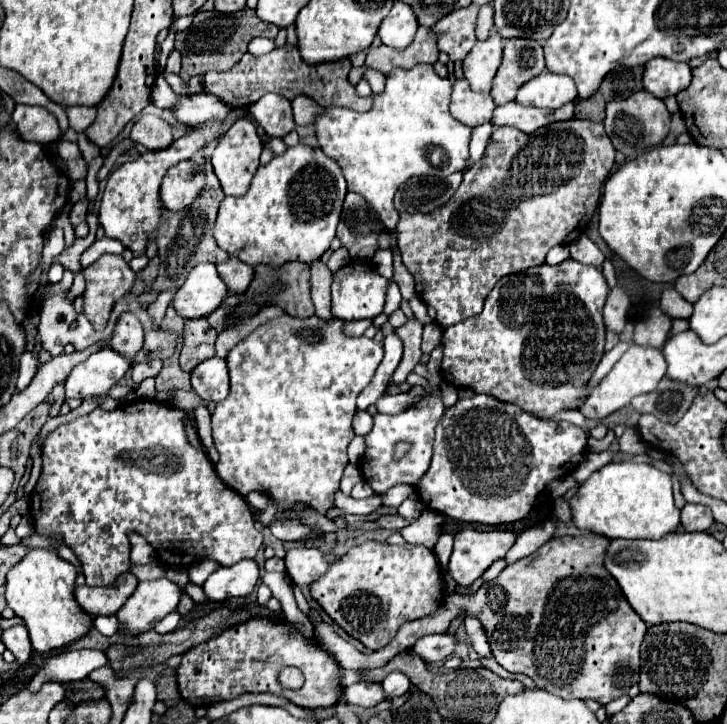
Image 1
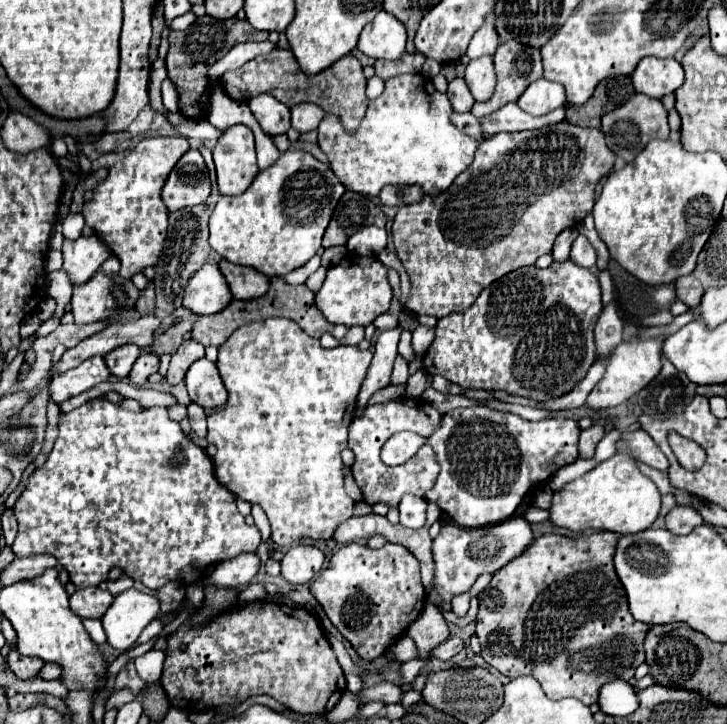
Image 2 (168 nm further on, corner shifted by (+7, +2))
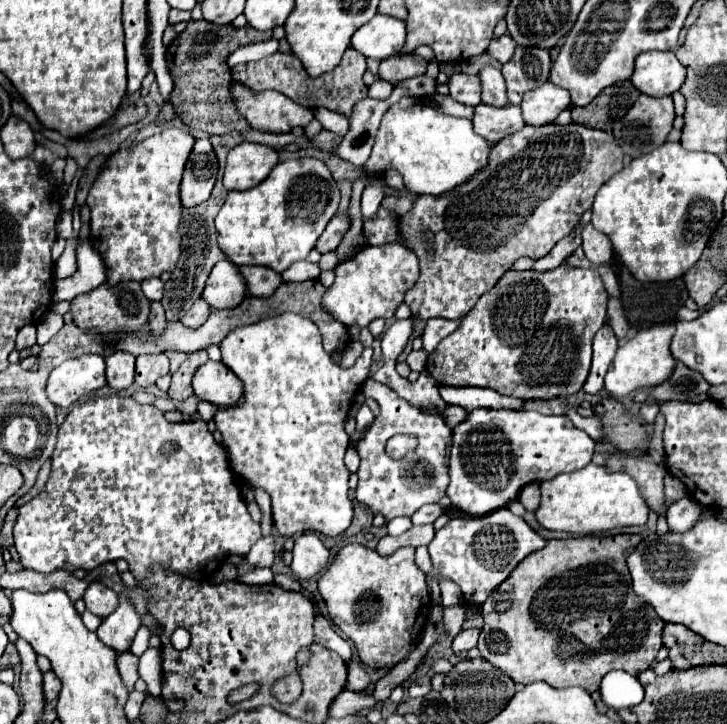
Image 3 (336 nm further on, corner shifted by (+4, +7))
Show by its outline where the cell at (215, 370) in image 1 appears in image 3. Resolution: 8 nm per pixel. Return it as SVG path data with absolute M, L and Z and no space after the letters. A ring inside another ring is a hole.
M210 360L202 364L200 370L196 370L192 386L194 394L200 400L212 402L220 408L236 404L244 394L242 380L222 362L210 362Z

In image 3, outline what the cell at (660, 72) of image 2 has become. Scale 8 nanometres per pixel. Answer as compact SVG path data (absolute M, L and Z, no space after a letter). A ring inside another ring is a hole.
M644 52L636 58L632 84L648 96L660 98L674 94L686 78L686 68L674 52Z

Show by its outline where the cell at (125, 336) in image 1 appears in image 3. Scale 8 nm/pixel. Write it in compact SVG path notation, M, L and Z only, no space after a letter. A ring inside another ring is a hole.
M114 352L106 358L106 382L114 390L124 390L134 382L134 360L128 352Z

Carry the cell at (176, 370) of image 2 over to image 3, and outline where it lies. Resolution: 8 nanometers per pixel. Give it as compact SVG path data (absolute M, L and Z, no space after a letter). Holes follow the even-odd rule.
M206 350L192 352L188 356L188 360L180 366L180 370L172 374L172 384L170 384L168 396L172 400L186 400L186 398L190 398L194 394L194 390L192 390L192 376L200 368L200 364L206 364L206 362L208 362Z

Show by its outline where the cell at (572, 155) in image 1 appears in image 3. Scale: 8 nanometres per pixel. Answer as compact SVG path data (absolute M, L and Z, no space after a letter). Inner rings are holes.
M580 124L524 126L520 132L510 134L492 146L488 166L472 180L442 196L420 196L412 210L400 218L400 228L406 238L404 244L420 260L420 278L416 286L406 292L406 304L410 306L412 316L422 320L460 318L482 294L494 288L518 258L526 256L538 260L546 256L556 242L574 230L582 214L592 208L600 186L622 170L622 158L622 148L616 144L614 136L604 130ZM422 228L434 232L434 256L428 256L424 248Z

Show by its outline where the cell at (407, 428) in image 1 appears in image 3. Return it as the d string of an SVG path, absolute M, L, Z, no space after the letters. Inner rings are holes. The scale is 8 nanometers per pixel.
M368 378L362 386L366 398L374 398L380 404L380 414L362 432L360 440L354 444L360 454L356 500L372 510L372 514L382 514L386 522L396 516L412 516L420 506L438 502L448 488L448 448L452 446L452 430L446 426L442 416L410 406L406 400L396 396L388 386ZM396 434L412 434L418 446L412 454L402 460L394 460L384 452L384 444Z

